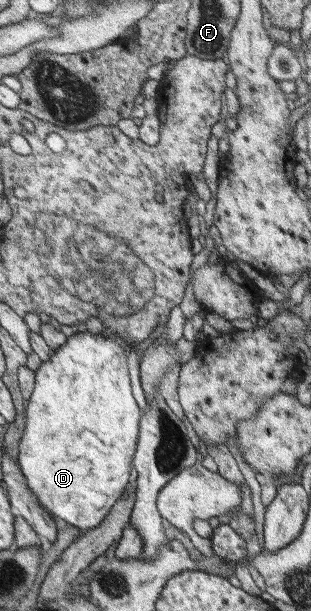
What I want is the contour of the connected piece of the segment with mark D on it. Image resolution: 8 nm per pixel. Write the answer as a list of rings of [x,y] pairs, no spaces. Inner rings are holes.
[[[99,333],[73,334],[67,343],[36,371],[33,395],[27,404],[27,428],[19,445],[19,465],[33,493],[53,516],[85,531],[104,523],[129,485],[131,465],[140,447],[141,407],[131,389],[129,359],[125,347]]]

